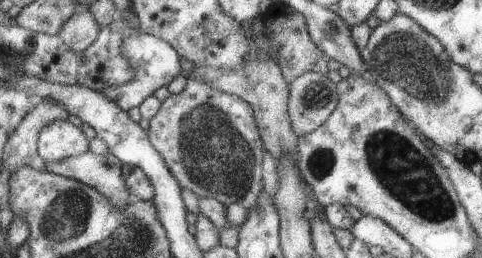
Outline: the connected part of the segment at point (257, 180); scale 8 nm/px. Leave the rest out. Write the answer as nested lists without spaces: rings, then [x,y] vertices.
[[[187,76],[187,79],[187,87],[180,94],[171,95],[164,102],[159,115],[151,121],[149,131],[152,143],[164,156],[183,188],[191,190],[198,197],[214,198],[228,207],[240,204],[253,212],[259,206],[265,189],[263,163],[266,148],[256,110],[239,95],[229,94],[194,76]]]

